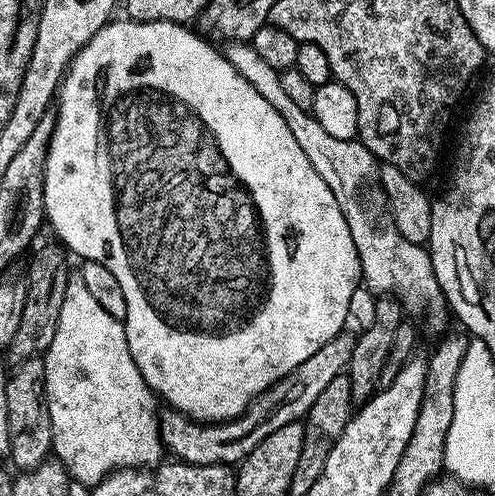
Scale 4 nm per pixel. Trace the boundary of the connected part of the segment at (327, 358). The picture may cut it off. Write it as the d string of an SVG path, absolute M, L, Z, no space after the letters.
M340 333L331 338L313 357L301 361L297 369L293 369L285 378L279 379L269 390L261 394L235 419L229 419L221 423L200 423L191 420L179 411L170 409L160 414L159 431L164 448L175 455L178 460L190 463L192 466L211 466L221 464L223 466L235 465L243 461L276 429L282 425L298 422L306 416L307 410L317 401L321 393L325 393L329 381L333 377L346 372L349 361L353 357L353 345L356 341L354 334Z

